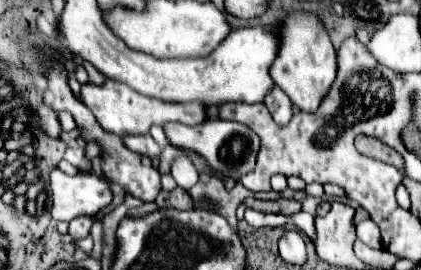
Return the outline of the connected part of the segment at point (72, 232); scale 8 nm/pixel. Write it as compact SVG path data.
M77 216L75 220L69 222L69 236L71 238L85 238L85 236L89 236L91 224L93 224L91 216Z

